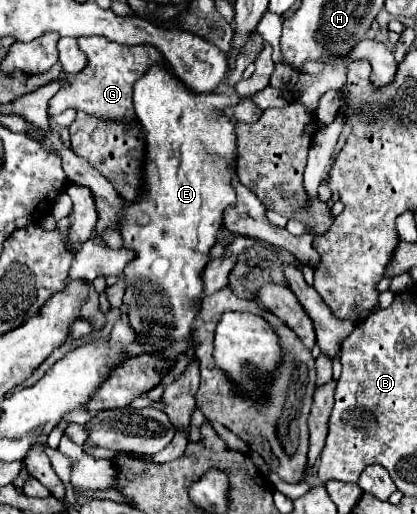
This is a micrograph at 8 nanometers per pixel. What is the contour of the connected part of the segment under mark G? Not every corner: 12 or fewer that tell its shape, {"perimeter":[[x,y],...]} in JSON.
{"perimeter":[[79,37],[87,67],[49,101],[129,119],[133,81],[163,65],[153,45]]}

